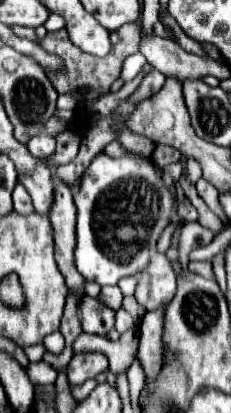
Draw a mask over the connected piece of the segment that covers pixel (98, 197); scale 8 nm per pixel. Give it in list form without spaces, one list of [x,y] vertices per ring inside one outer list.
[[[127,152],[121,158],[97,154],[81,174],[75,206],[77,270],[87,282],[95,280],[105,286],[117,284],[121,276],[133,276],[145,270],[149,264],[149,246],[155,248],[161,232],[175,214],[175,194],[163,184],[163,172],[151,158],[133,152]]]

